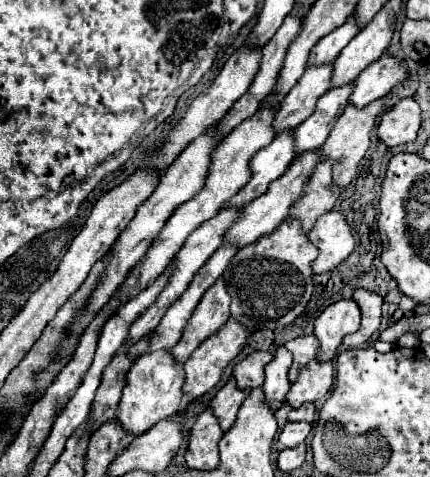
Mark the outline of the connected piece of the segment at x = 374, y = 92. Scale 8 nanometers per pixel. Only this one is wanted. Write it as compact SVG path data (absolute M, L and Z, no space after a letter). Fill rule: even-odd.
M384 53L380 61L372 63L368 69L360 73L348 101L354 107L366 107L368 103L384 97L396 83L404 79L406 79L406 69L400 65L400 61Z

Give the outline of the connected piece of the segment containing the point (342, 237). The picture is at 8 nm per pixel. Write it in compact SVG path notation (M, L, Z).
M328 211L316 219L308 239L318 247L318 257L312 263L314 273L334 271L354 249L352 231L340 211Z

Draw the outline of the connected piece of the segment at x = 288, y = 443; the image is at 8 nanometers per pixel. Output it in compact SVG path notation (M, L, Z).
M286 423L280 437L278 437L278 441L284 447L294 447L298 443L304 443L310 431L312 431L310 423Z

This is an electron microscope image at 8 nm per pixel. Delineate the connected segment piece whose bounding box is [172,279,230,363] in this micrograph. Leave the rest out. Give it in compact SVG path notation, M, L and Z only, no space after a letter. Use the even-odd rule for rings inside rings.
M218 279L200 299L196 305L192 317L188 319L188 325L184 327L182 339L172 349L172 357L176 363L184 363L192 351L208 337L218 333L218 329L228 321L230 317L230 299L228 291L222 279Z

